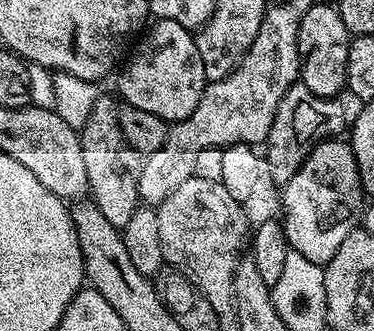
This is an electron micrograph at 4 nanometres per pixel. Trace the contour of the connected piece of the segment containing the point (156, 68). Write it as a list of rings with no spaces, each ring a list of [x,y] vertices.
[[[157,19],[136,47],[118,74],[118,96],[126,104],[152,112],[168,123],[191,117],[208,84],[194,34],[181,23]]]

